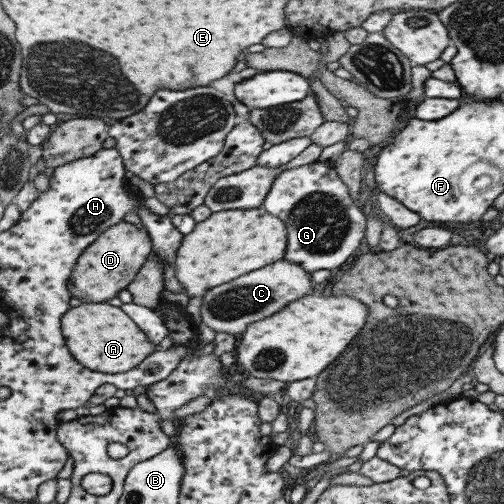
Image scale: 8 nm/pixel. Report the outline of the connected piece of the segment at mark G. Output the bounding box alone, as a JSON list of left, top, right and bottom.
[260,160,365,274]

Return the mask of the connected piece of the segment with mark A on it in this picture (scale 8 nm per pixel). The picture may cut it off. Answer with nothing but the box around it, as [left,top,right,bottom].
[60,304,156,374]

